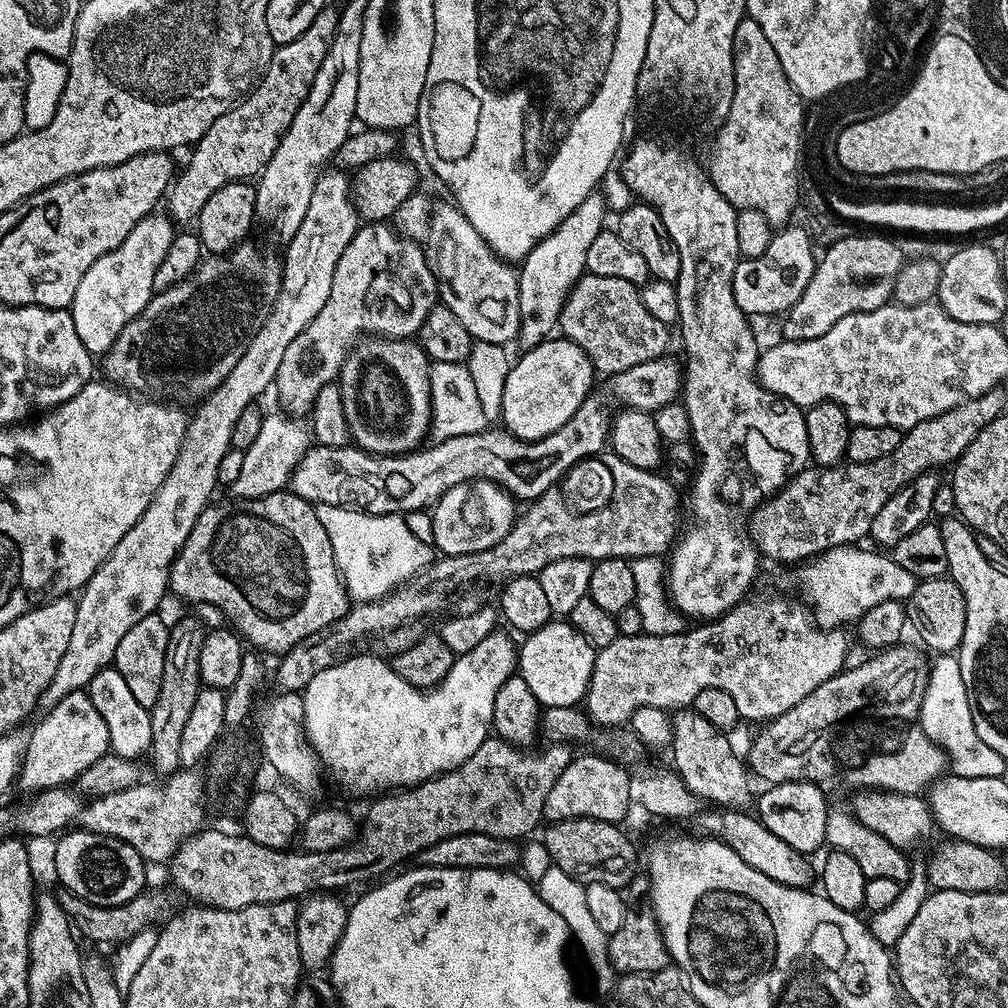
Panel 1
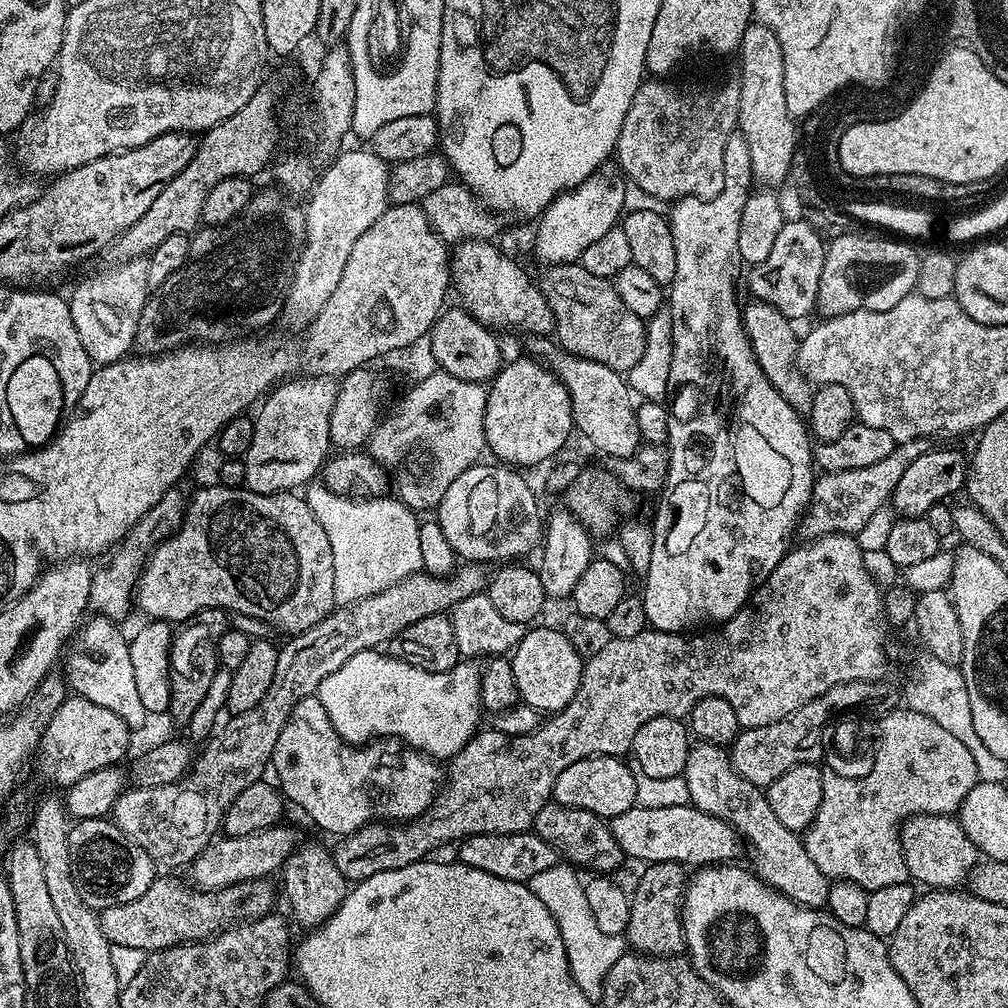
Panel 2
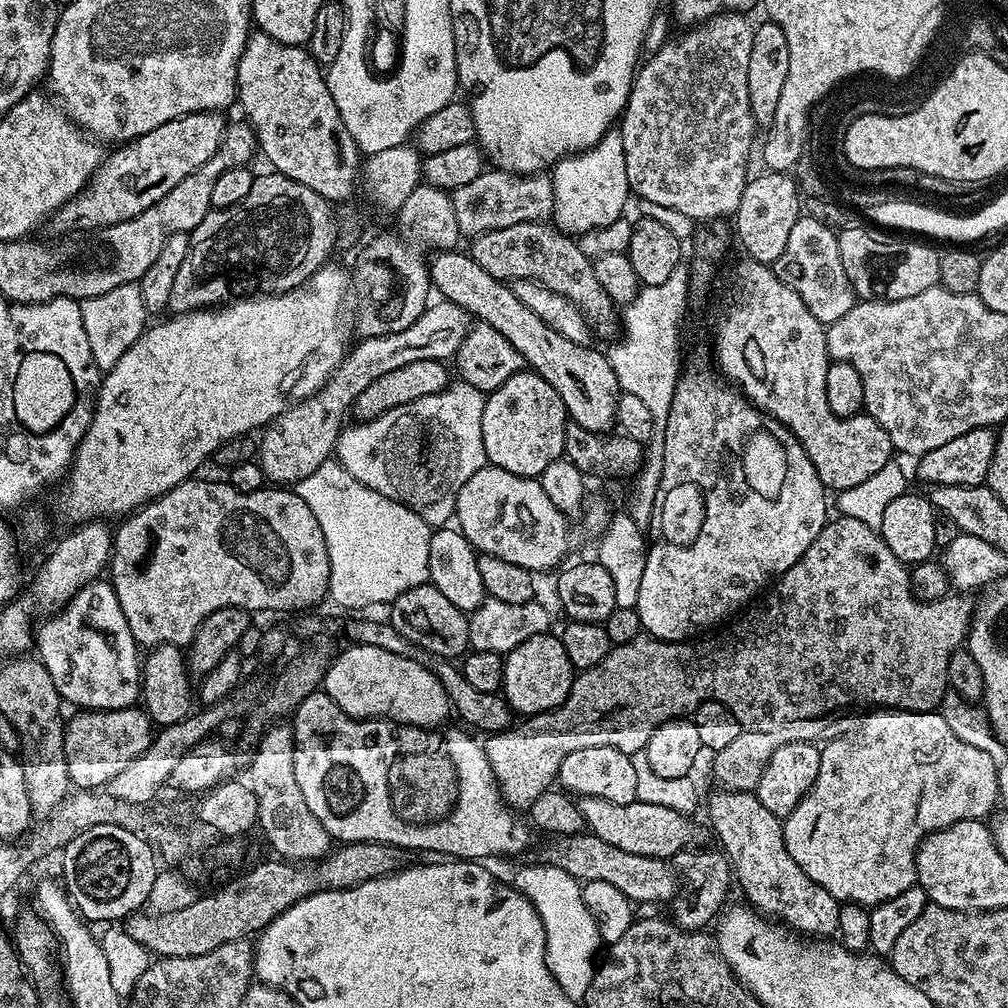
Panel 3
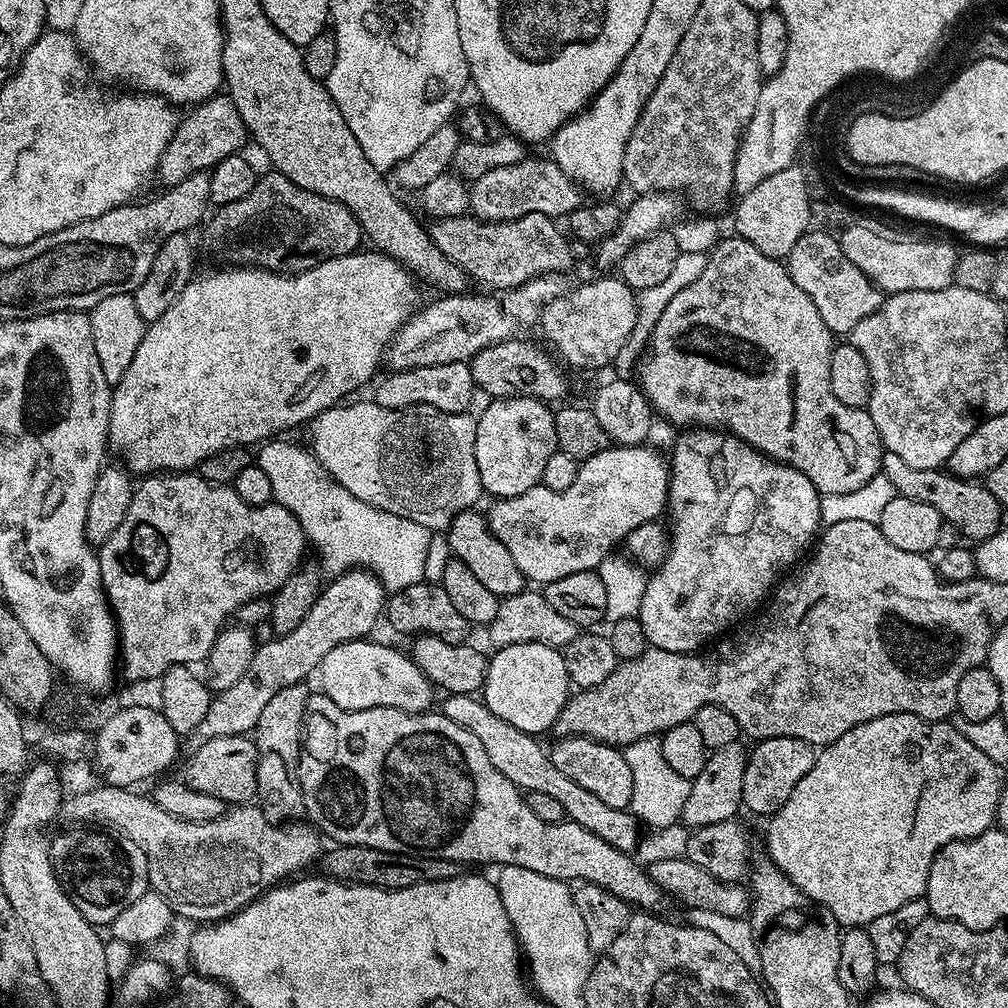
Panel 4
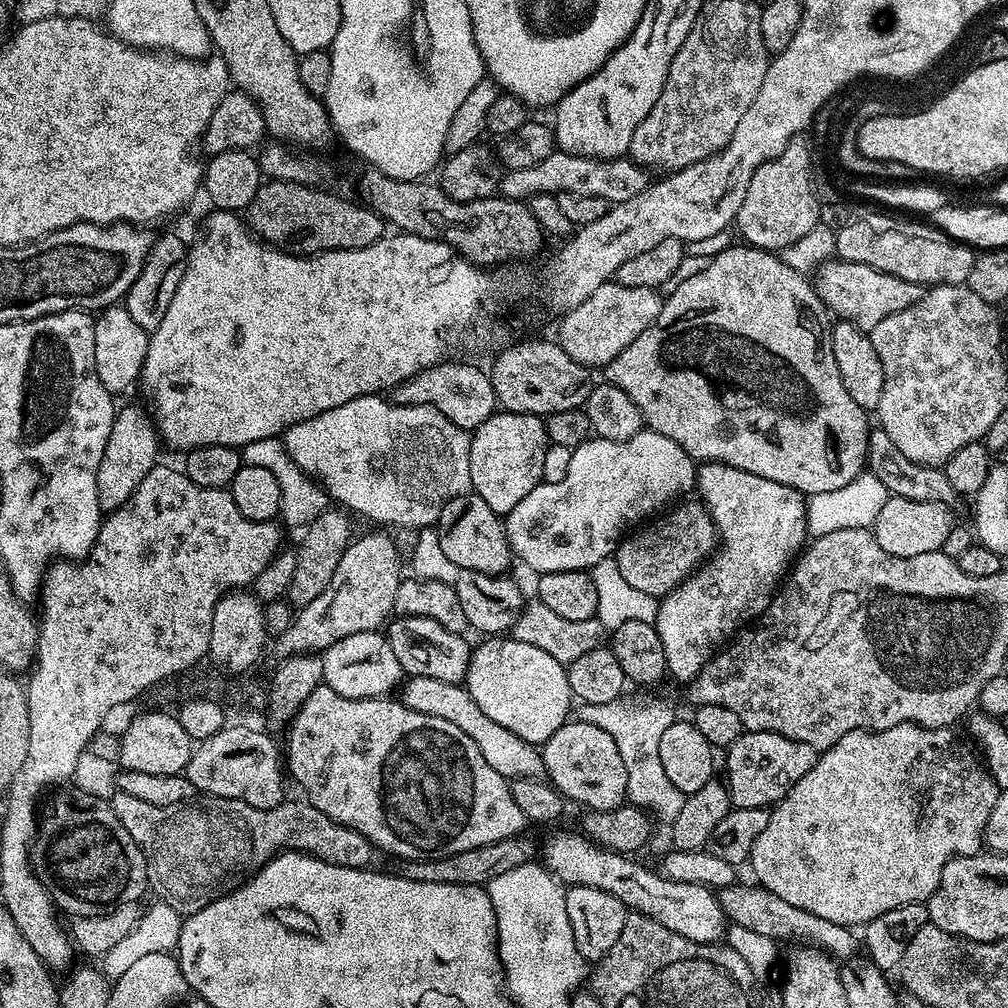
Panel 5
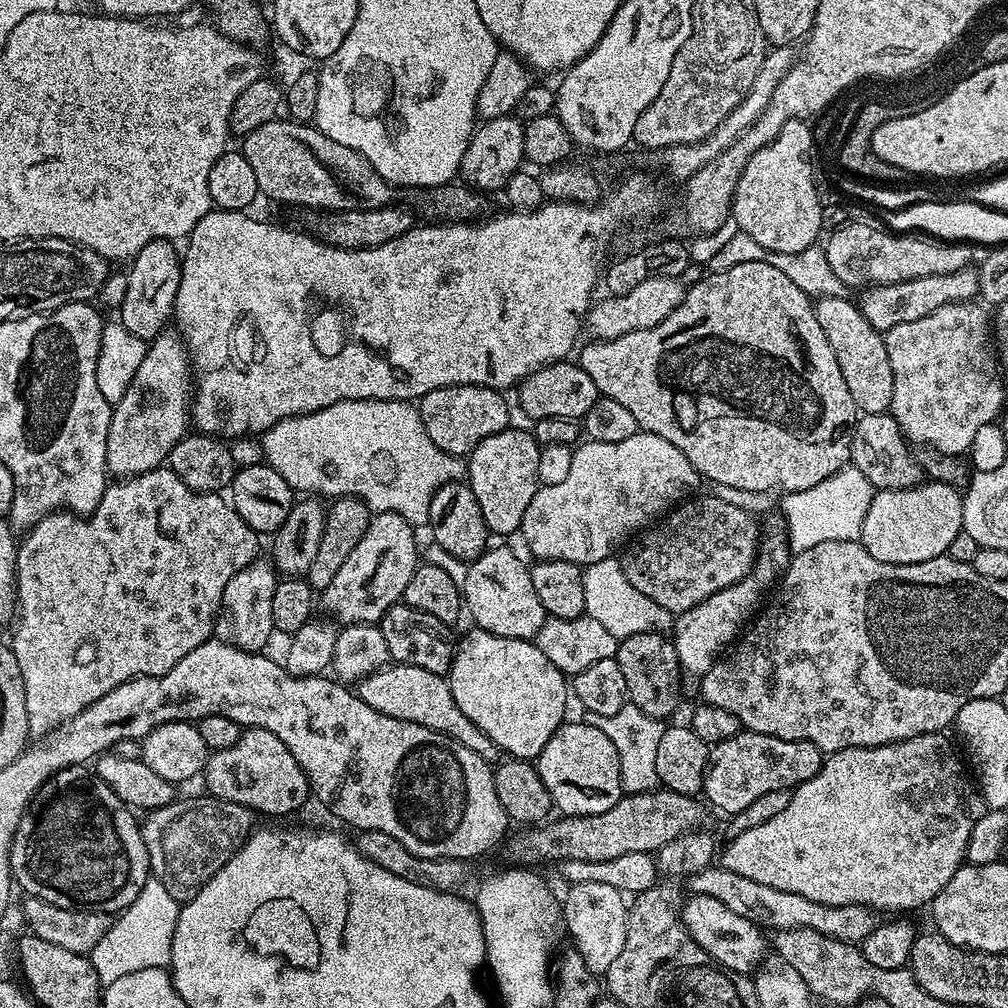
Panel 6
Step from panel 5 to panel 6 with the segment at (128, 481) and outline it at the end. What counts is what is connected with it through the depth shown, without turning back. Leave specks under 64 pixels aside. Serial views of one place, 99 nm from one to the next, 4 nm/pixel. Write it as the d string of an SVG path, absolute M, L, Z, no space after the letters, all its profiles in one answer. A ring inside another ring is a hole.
M164 330L150 341L146 358L142 358L142 366L134 374L134 382L122 394L122 402L112 409L110 430L106 434L106 466L113 477L153 472L167 461L170 450L189 431L194 373L183 339L170 331Z

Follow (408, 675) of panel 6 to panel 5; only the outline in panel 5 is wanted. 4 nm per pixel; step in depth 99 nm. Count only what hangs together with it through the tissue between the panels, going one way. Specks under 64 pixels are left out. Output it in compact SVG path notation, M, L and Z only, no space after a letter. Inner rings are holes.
M408 676L403 681L398 692L398 699L410 710L416 710L418 714L430 714L430 718L443 718L445 722L458 726L458 730L470 734L474 738L474 746L498 774L502 774L509 781L518 778L541 779L545 775L544 758L541 749L535 744L518 738L516 734L506 730L506 726L498 726L494 718L488 717L474 698L470 698L467 687L464 684L451 684L450 682L438 682L438 678L422 678L421 676Z

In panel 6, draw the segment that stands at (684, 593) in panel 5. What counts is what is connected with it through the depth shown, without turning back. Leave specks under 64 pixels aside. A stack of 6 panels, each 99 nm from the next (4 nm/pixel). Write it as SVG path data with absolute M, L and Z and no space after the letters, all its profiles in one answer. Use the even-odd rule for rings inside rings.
M772 532L769 536L767 533L761 539L756 562L752 565L752 571L746 574L746 578L742 578L734 586L726 586L718 590L710 598L698 602L698 606L675 617L670 639L678 650L681 673L688 675L689 672L690 675L696 676L695 678L703 678L715 666L725 649L745 631L749 621L761 611L760 599L763 598L764 591L781 579L784 569L788 567L789 559L790 545L785 533Z

